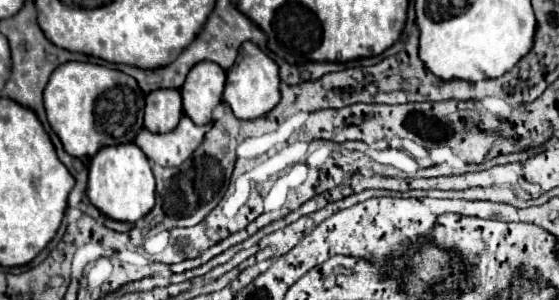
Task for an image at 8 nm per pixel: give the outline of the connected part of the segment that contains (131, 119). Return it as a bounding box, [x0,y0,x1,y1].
[43,61,145,157]

